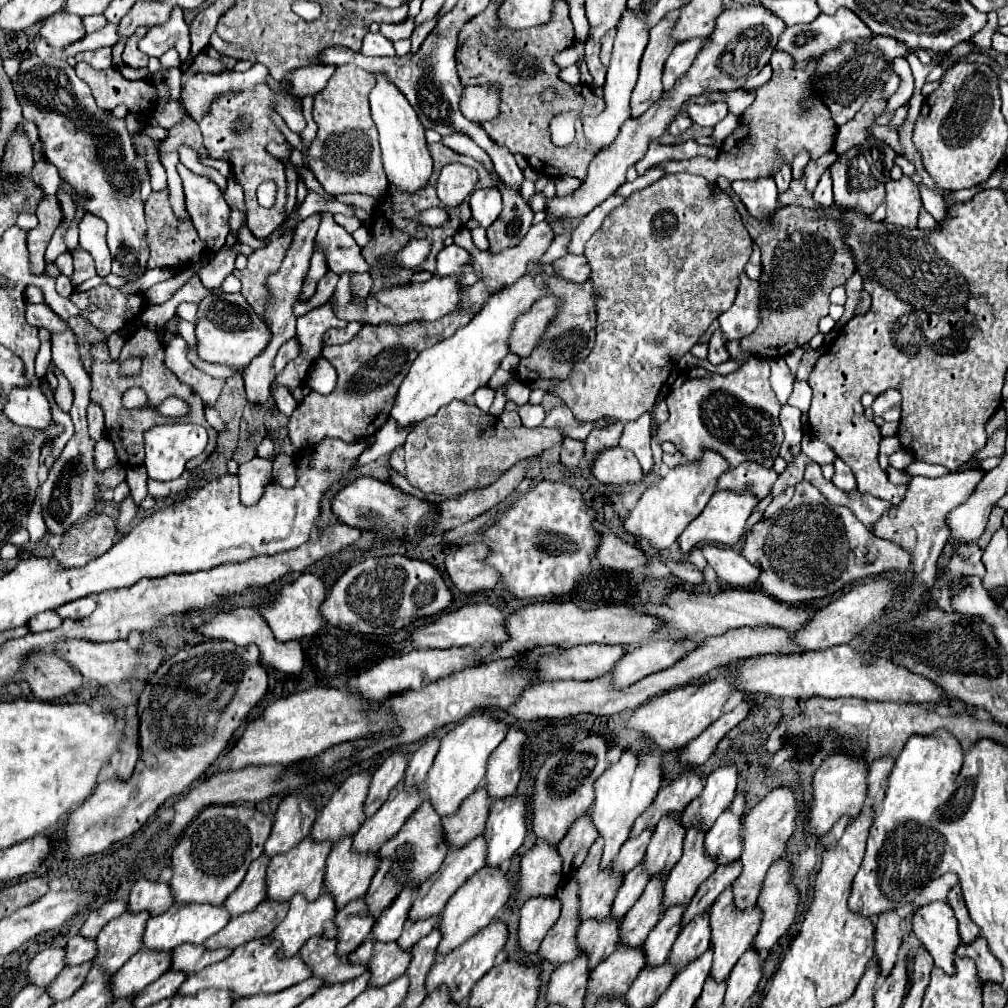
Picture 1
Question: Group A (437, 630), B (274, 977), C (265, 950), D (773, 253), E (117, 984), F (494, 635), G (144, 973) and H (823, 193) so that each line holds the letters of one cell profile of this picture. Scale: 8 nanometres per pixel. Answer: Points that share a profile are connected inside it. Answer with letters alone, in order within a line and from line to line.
A F
B C
D
E G
H

